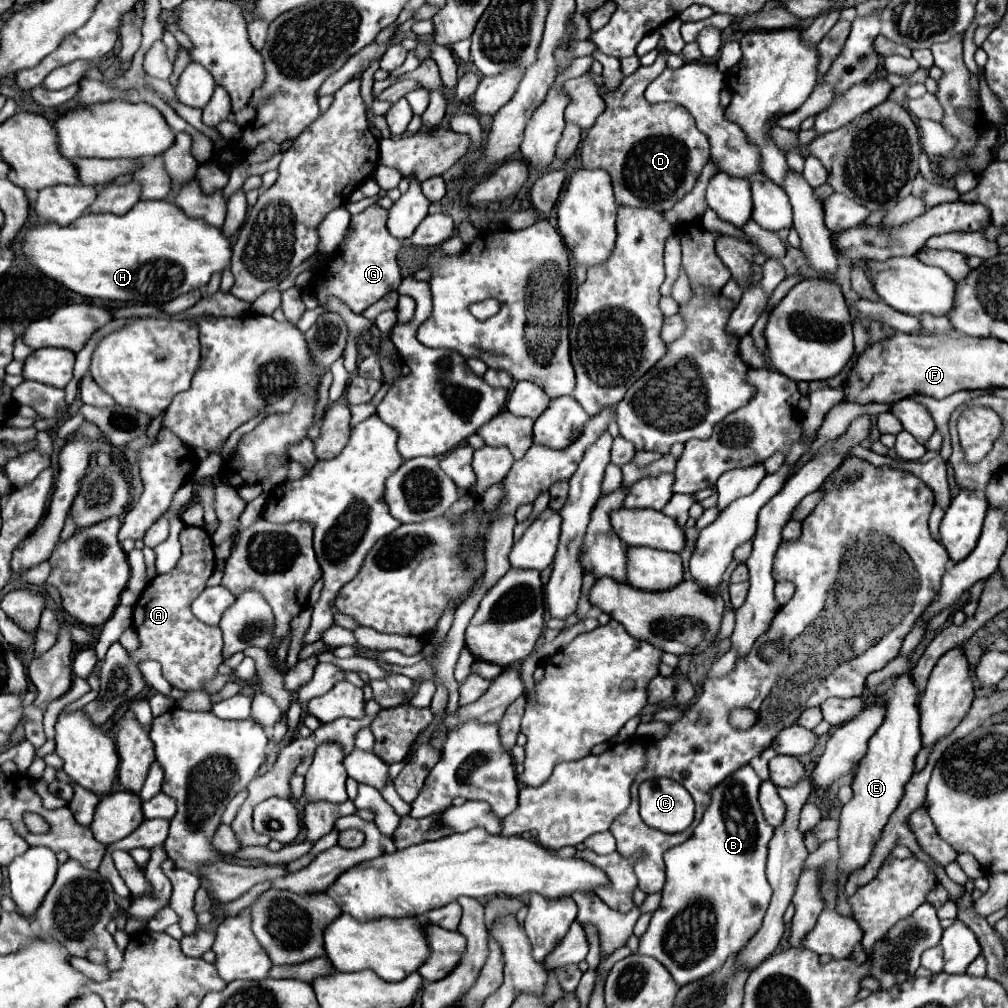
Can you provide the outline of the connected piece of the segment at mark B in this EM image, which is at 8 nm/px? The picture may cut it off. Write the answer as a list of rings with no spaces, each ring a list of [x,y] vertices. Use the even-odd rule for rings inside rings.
[[[746,764],[712,788],[712,800],[690,840],[666,850],[666,886],[662,902],[652,914],[638,950],[668,968],[678,986],[716,972],[730,954],[740,952],[748,936],[760,928],[772,898],[766,880],[768,842],[774,828],[764,820],[758,804],[760,778]],[[708,904],[714,920],[686,920],[678,916],[690,906]]]

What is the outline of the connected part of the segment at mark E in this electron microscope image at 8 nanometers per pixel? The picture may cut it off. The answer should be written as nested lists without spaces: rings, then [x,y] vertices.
[[[900,676],[888,688],[888,692],[878,698],[884,706],[888,706],[886,716],[882,726],[876,730],[876,736],[870,738],[866,756],[858,764],[858,770],[852,782],[854,798],[846,806],[842,806],[842,814],[840,814],[840,828],[838,828],[838,844],[840,844],[838,872],[840,874],[850,876],[852,872],[864,868],[870,862],[872,850],[880,840],[890,814],[900,804],[906,782],[914,774],[914,760],[922,748],[922,736],[918,728],[920,714],[916,708],[916,696],[918,696],[918,690],[914,686],[914,680],[910,676]]]

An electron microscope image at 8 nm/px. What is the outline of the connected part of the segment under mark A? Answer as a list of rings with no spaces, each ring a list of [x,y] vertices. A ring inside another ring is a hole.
[[[184,526],[180,532],[180,544],[182,544],[182,556],[178,564],[166,572],[158,574],[142,592],[140,600],[134,606],[134,628],[140,636],[140,648],[130,652],[136,662],[142,660],[156,660],[162,664],[162,674],[170,682],[170,686],[180,688],[180,690],[202,690],[204,680],[210,680],[216,676],[216,668],[222,664],[222,632],[220,628],[210,628],[208,624],[200,622],[192,612],[190,604],[198,594],[206,588],[206,580],[214,572],[214,550],[212,550],[212,540],[204,528],[198,526]]]

